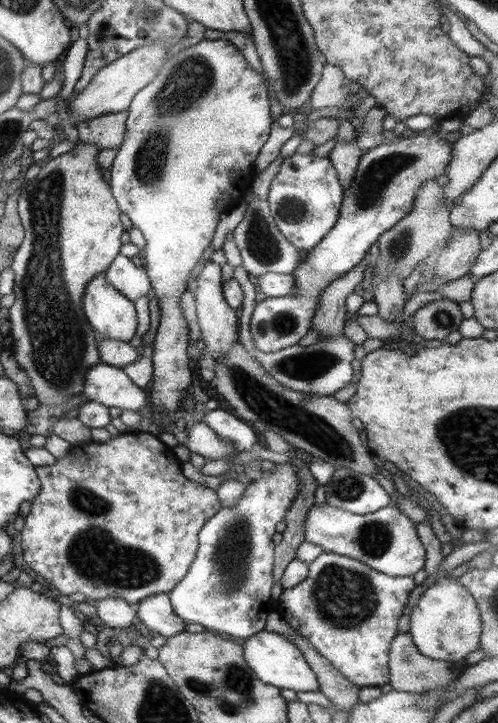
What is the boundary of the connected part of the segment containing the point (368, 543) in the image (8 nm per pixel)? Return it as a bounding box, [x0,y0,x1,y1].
[303,505,424,576]

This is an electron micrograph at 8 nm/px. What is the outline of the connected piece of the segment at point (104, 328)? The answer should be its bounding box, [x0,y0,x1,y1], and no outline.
[81,272,137,342]

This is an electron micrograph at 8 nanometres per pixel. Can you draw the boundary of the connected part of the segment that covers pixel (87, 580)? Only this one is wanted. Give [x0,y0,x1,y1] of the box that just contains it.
[21,430,220,605]

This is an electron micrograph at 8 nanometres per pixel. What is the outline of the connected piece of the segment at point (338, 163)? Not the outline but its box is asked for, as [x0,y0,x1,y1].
[327,141,361,188]

